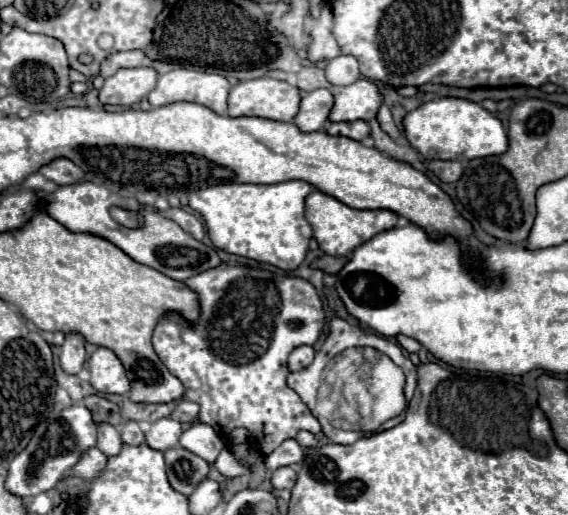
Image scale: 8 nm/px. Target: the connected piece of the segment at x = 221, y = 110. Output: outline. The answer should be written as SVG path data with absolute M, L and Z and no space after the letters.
M181 67L161 75L147 99L151 107L175 101L193 101L209 107L217 115L227 115L227 93L229 81L221 75L207 75Z

